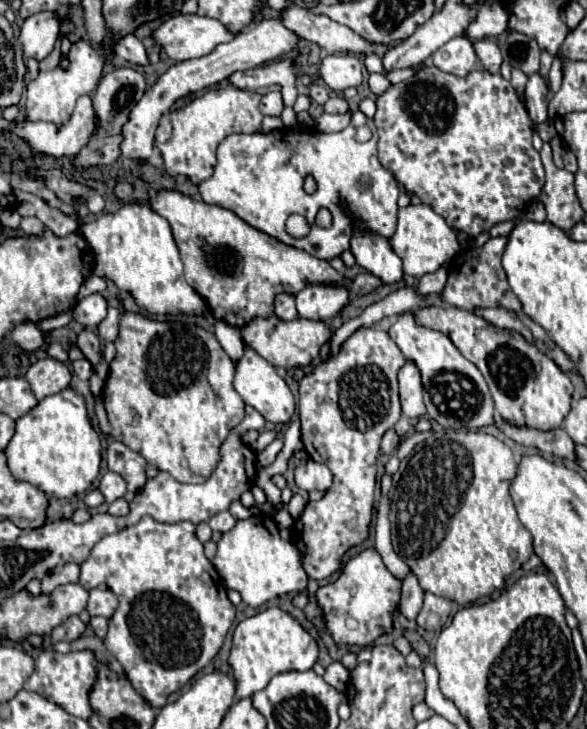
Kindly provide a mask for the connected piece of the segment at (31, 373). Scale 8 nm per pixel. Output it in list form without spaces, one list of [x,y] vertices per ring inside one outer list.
[[[42,358],[28,368],[26,380],[32,386],[34,396],[38,400],[42,400],[46,396],[52,396],[52,394],[68,388],[72,374],[70,374],[70,368],[66,366],[66,362],[60,362],[54,358]]]

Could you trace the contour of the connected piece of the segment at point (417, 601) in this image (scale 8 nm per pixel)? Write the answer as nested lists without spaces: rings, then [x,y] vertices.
[[[408,574],[402,582],[402,600],[400,600],[400,612],[408,620],[416,620],[418,612],[422,610],[422,600],[424,600],[424,590],[420,588],[418,580],[414,574]]]

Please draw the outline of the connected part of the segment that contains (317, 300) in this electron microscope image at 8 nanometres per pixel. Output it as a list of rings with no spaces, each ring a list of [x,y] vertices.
[[[308,284],[296,294],[298,316],[310,320],[332,320],[348,304],[348,288],[336,284]]]

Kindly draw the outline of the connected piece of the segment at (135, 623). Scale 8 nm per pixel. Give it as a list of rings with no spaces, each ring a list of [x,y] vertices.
[[[144,516],[138,524],[104,536],[82,562],[78,582],[86,590],[106,586],[118,596],[118,608],[110,618],[104,644],[124,666],[126,678],[132,682],[134,690],[154,708],[162,708],[172,692],[188,684],[218,654],[236,618],[234,606],[226,596],[226,586],[222,584],[222,578],[212,562],[204,556],[204,546],[196,538],[196,526],[192,522],[162,524]]]

